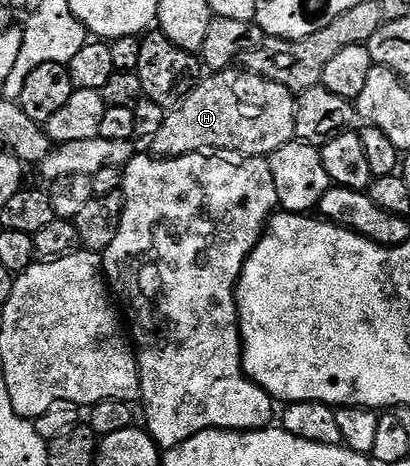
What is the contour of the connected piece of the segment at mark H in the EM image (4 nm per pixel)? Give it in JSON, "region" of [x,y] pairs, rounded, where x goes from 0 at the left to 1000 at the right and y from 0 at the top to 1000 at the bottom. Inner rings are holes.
{"region":[[[588,144],[512,157],[483,176],[432,234],[407,240],[400,273],[390,273],[371,298],[373,335],[393,341],[495,324],[549,324],[593,339],[649,337],[693,315],[693,307],[720,300],[724,227],[712,193],[661,165],[637,165]]]}

